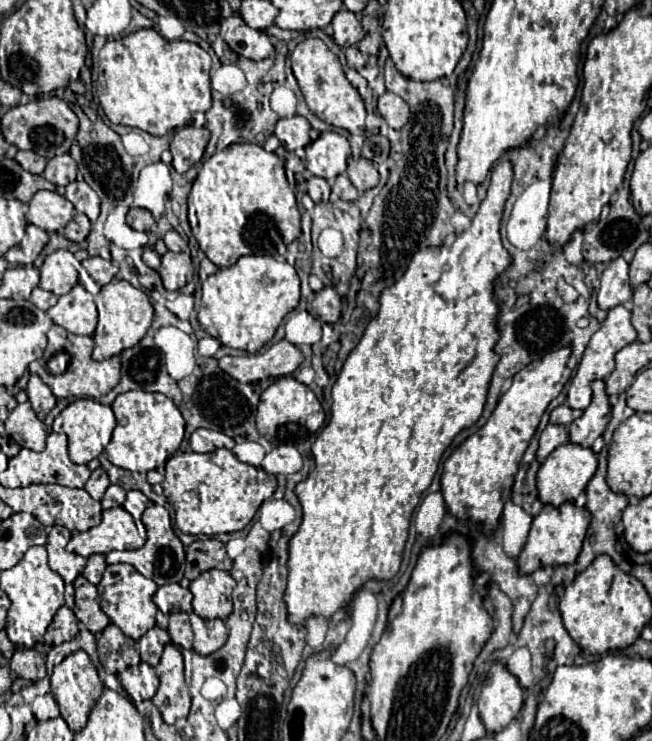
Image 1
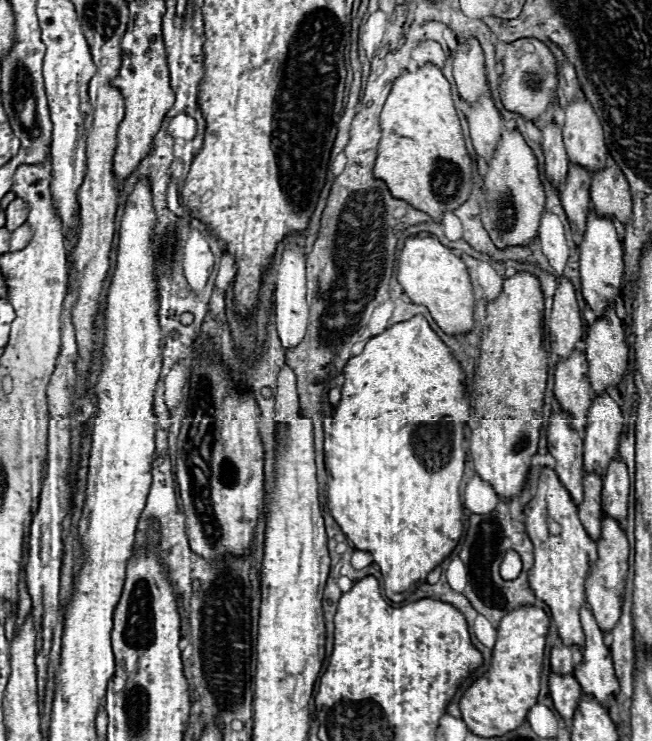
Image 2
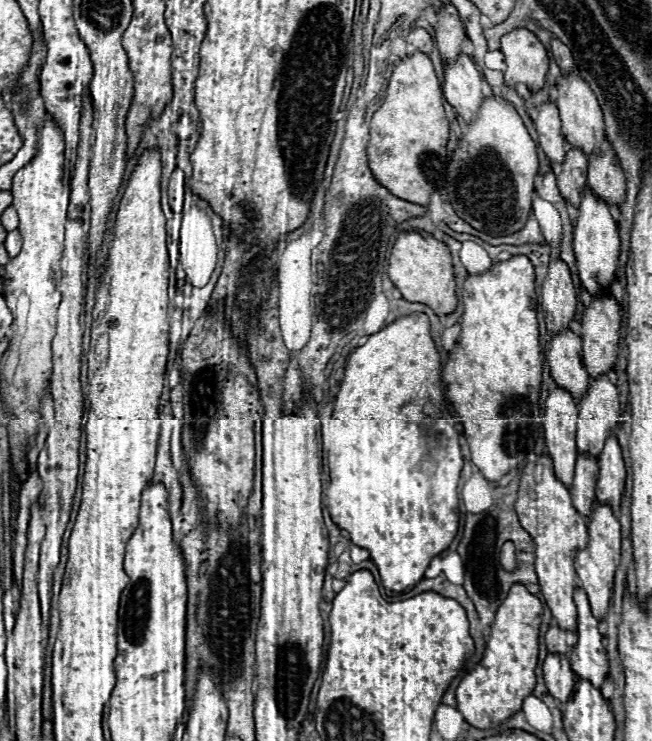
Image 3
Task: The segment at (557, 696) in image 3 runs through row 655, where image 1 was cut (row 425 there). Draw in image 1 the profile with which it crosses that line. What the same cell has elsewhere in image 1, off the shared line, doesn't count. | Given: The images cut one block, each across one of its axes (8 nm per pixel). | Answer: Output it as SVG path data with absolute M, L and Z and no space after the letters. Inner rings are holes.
M548 424L544 428L544 432L540 434L540 446L538 446L538 452L536 452L536 458L542 462L552 450L556 450L558 446L566 444L568 442L568 432L566 432L566 426L554 426L554 424Z

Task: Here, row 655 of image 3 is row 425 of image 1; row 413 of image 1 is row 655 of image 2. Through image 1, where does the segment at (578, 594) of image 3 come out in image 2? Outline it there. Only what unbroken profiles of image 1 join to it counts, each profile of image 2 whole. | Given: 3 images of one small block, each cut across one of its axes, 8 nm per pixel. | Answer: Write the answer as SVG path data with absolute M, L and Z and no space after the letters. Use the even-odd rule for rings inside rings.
M582 608L580 614L582 628L586 634L586 644L584 644L584 660L576 670L576 680L582 686L582 692L598 700L604 708L610 708L610 696L614 698L620 690L618 680L614 676L612 668L612 658L610 650L604 646L602 632L588 608Z

